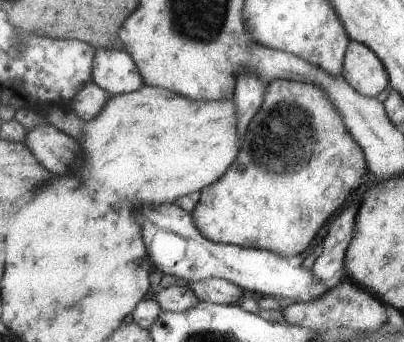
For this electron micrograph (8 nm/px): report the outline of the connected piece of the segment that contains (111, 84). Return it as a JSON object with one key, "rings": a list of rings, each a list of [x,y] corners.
{"rings":[[[98,49],[90,65],[90,81],[108,97],[135,91],[143,84],[132,57],[122,50]]]}

